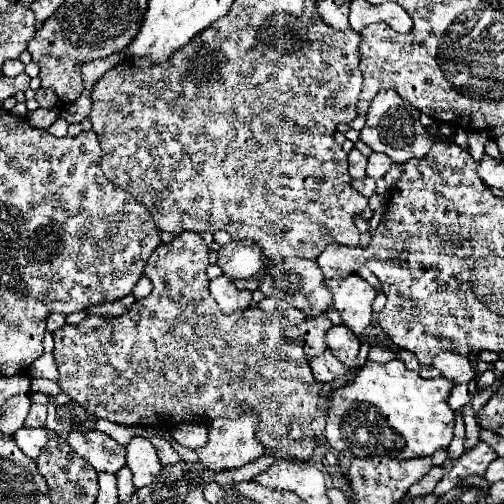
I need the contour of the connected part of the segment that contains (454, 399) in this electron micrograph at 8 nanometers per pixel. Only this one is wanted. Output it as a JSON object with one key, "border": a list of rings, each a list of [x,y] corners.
{"border":[[[474,380],[470,384],[456,384],[456,386],[452,386],[450,398],[448,398],[450,408],[452,410],[460,410],[472,398],[472,394],[476,392],[476,388],[478,388],[478,384]]]}

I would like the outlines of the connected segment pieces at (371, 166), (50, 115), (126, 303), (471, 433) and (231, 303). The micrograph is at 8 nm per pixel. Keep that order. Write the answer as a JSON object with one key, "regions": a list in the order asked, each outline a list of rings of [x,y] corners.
{"regions":[[[[372,152],[372,154],[370,154],[370,158],[368,158],[368,168],[366,168],[366,174],[368,174],[370,178],[376,178],[376,180],[378,180],[378,178],[382,178],[382,176],[388,172],[390,164],[392,164],[390,156]]],[[[38,108],[34,112],[28,112],[28,122],[34,126],[34,128],[50,128],[50,124],[58,118],[58,108],[52,108],[52,110],[44,110],[44,108]]],[[[124,296],[122,300],[116,300],[112,304],[100,304],[100,306],[90,306],[86,312],[88,316],[120,316],[130,310],[134,304],[134,296]]],[[[466,404],[462,408],[462,418],[464,418],[464,426],[466,426],[466,444],[464,448],[472,448],[478,444],[478,426],[474,420],[474,412],[472,412],[472,404]]],[[[218,276],[216,280],[210,282],[210,296],[216,300],[222,314],[234,314],[246,310],[252,300],[252,292],[236,290],[228,276]]]]}

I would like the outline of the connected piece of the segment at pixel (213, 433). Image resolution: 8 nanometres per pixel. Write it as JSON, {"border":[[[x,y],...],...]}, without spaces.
{"border":[[[238,410],[236,418],[216,418],[208,424],[208,440],[202,448],[191,450],[183,448],[175,440],[171,444],[186,462],[202,462],[208,470],[228,470],[228,468],[240,468],[248,462],[254,462],[264,454],[264,444],[256,440],[256,426],[258,426],[258,414],[252,410]]]}

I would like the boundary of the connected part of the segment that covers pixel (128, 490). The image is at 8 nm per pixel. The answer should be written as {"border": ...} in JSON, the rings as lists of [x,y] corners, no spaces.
{"border":[[[124,466],[116,472],[116,478],[118,478],[118,498],[120,502],[128,502],[130,496],[136,492],[134,484],[132,484],[132,476],[130,476],[130,468]]]}

